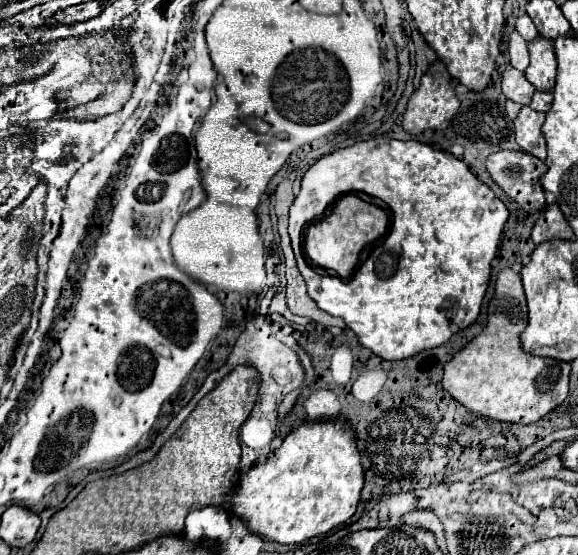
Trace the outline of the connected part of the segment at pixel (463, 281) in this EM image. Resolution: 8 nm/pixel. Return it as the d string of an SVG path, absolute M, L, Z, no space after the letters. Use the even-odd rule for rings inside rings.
M370 139L360 141L352 147L338 149L322 159L318 159L304 175L302 189L290 209L290 239L298 269L308 285L308 295L316 305L334 315L342 317L346 325L356 333L362 347L370 349L374 355L386 361L400 361L414 357L420 351L440 347L452 339L460 329L470 327L482 309L482 299L488 291L492 259L498 253L504 225L510 217L506 205L486 187L464 161L456 159L452 153L436 151L430 145L418 141L396 141L396 139ZM362 191L382 199L392 213L392 225L382 243L374 247L372 267L360 269L380 269L380 273L354 273L352 279L340 279L316 273L316 269L306 267L302 243L304 229L316 217L324 215L330 205L334 205L346 193Z

